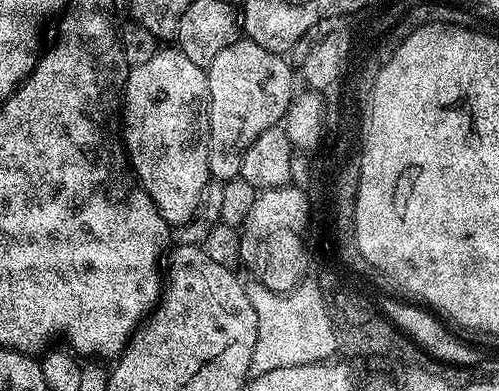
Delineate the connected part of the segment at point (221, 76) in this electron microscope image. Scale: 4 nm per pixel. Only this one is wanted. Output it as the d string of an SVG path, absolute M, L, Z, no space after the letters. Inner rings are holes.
M239 38L225 48L206 69L210 113L208 114L208 166L215 181L225 182L240 177L244 150L269 128L285 121L290 101L296 95L296 72L285 55L264 50L248 38Z

